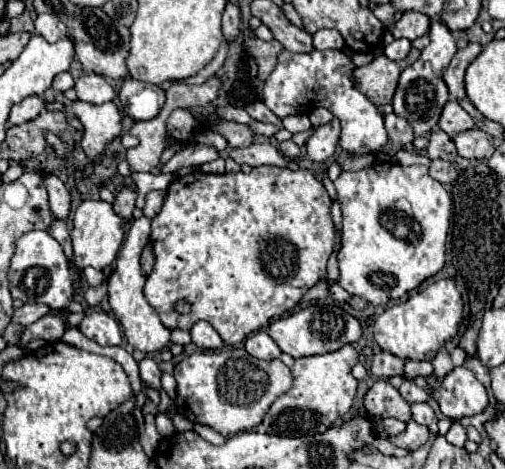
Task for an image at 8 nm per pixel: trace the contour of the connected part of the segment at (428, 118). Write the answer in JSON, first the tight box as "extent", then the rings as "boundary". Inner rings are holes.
{"extent":[392,20,456,136],"boundary":[[[432,20],[428,36],[430,36],[430,44],[422,50],[420,58],[402,72],[400,82],[398,82],[398,90],[392,100],[394,112],[398,116],[408,118],[408,122],[414,126],[416,136],[424,136],[434,130],[438,116],[442,112],[442,106],[448,102],[448,88],[442,80],[442,72],[456,54],[456,44],[454,44],[452,32],[448,30],[448,26],[444,22]]]}

